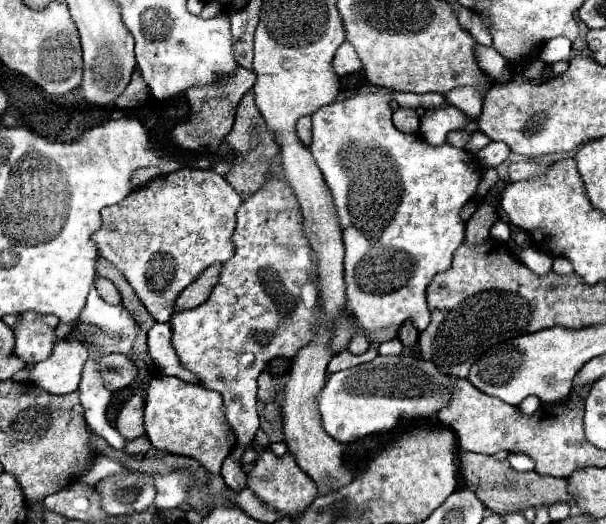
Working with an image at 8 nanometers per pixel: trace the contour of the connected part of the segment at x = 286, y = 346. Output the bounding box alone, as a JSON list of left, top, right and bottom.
[170,176,324,448]

